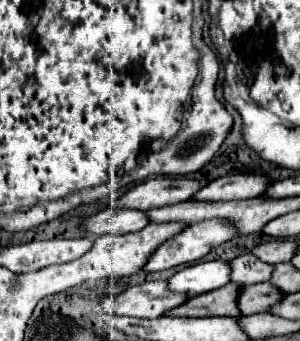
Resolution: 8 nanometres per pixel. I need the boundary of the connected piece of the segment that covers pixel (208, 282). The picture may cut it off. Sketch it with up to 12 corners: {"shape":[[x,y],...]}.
{"shape":[[228,261],[178,271],[172,291],[200,295],[230,283]]}

